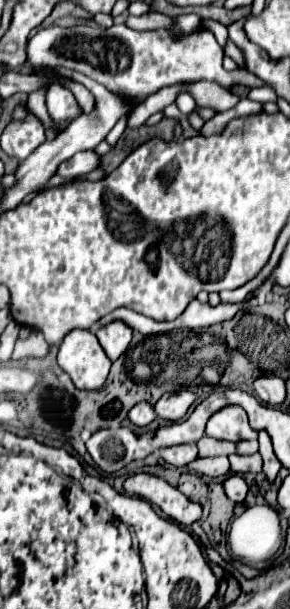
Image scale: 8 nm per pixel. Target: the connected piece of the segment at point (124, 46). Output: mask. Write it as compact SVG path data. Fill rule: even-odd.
M124 24L110 28L52 26L38 30L28 42L28 62L34 68L54 68L60 64L76 72L82 72L92 80L104 84L108 90L132 100L132 108L140 104L148 94L154 94L156 90L178 82L214 80L224 88L230 88L232 84L264 86L264 82L250 72L226 72L222 68L222 58L224 52L210 30L204 30L204 34L192 34L192 38L172 38L172 34L168 34L168 30L162 28L138 32Z

